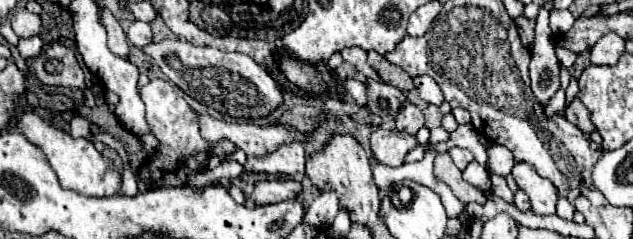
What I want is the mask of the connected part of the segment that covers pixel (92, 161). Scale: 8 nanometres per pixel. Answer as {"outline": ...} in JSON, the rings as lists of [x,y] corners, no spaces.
{"outline":[[[32,111],[22,113],[22,117],[18,117],[16,127],[34,145],[38,145],[44,151],[44,155],[48,157],[48,163],[54,169],[62,189],[72,189],[72,191],[76,191],[80,195],[86,195],[86,197],[110,197],[110,195],[116,195],[120,191],[122,175],[114,169],[114,163],[108,157],[104,157],[102,153],[98,153],[94,149],[94,145],[90,141],[70,137],[62,129],[56,129],[52,123],[42,121]]]}

